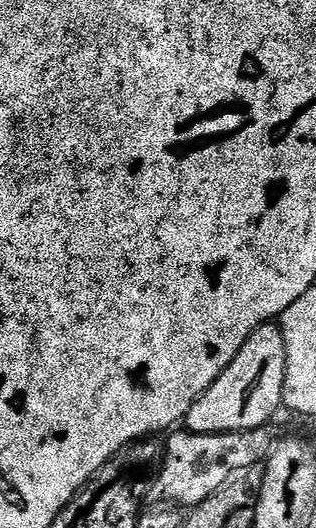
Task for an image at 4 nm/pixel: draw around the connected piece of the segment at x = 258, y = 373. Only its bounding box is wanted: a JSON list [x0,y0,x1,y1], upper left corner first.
[183,324,287,433]

